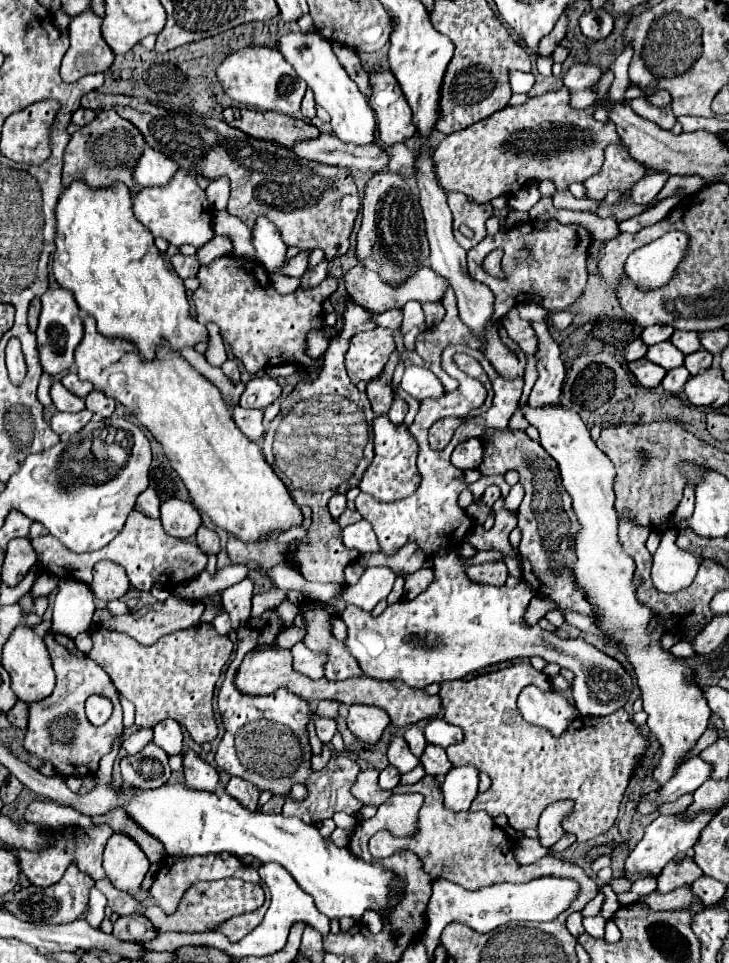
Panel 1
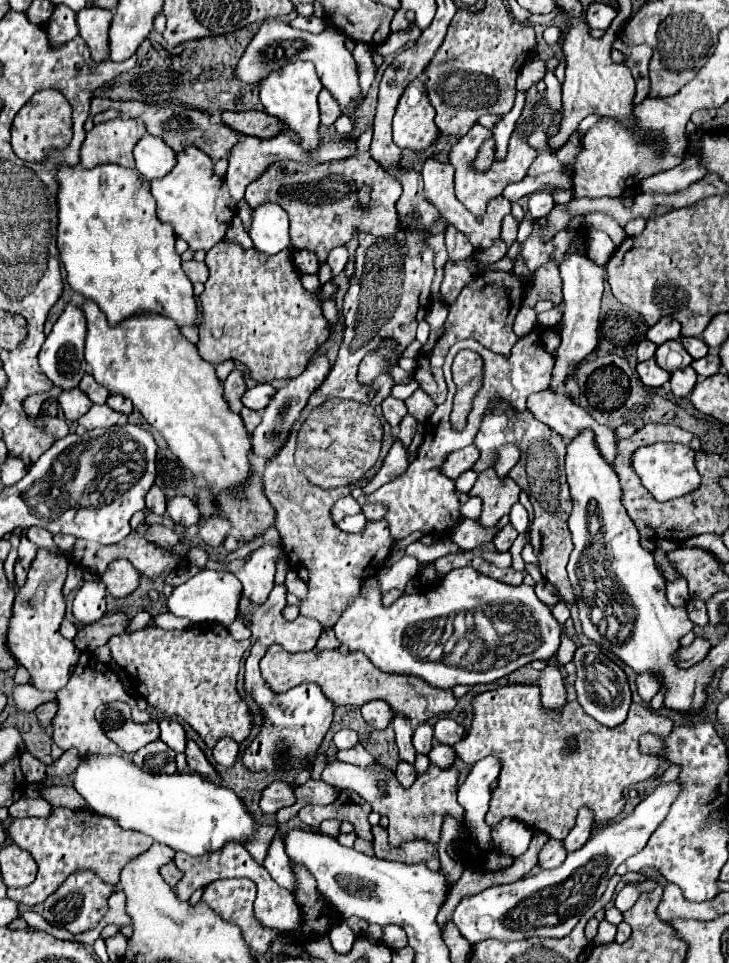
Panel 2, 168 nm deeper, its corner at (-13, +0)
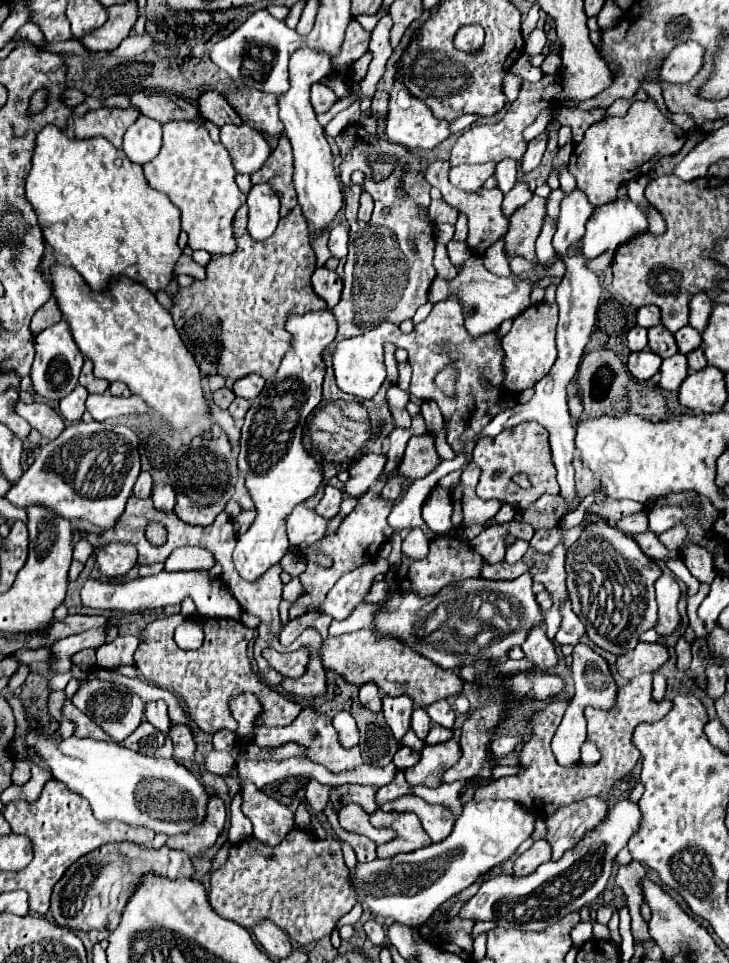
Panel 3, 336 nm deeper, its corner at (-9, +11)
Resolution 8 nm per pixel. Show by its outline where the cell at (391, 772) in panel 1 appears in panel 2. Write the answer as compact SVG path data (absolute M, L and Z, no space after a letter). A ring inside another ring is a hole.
M400 762L398 768L396 768L396 778L404 788L410 788L414 784L414 780L416 780L414 766L410 766L408 762Z

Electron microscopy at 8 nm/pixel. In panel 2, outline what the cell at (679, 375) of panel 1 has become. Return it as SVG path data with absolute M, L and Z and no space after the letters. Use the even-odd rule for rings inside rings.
M692 366L682 368L682 370L676 370L676 372L672 374L672 378L670 378L672 394L674 394L676 398L684 398L684 396L688 396L688 394L692 392L694 384L696 384L696 378L698 378L698 374L694 372Z

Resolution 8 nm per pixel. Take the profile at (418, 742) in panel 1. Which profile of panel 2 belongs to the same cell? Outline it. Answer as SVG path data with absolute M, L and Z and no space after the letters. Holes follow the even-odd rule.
M418 724L414 730L414 748L418 754L428 754L434 744L434 730L430 724Z

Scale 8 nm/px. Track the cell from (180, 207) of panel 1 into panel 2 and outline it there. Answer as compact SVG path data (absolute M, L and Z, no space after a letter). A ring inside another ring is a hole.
M188 146L184 152L178 154L178 162L172 172L150 184L152 196L156 198L158 218L162 222L170 222L176 236L186 240L190 250L208 252L224 238L226 228L230 226L232 216L236 214L236 202L232 200L226 182L214 176L212 166L214 162L202 150Z

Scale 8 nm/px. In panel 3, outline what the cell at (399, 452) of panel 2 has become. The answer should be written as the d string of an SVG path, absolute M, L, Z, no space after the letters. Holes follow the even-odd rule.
M364 453L358 459L354 459L348 467L348 483L344 485L342 493L348 497L362 497L370 485L378 479L386 465L384 455L374 455L374 453Z

